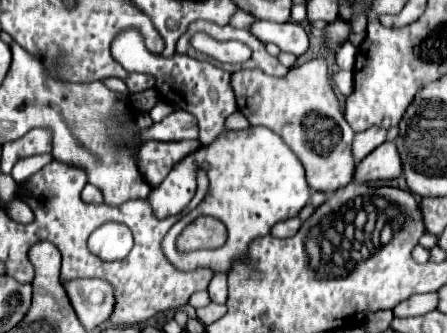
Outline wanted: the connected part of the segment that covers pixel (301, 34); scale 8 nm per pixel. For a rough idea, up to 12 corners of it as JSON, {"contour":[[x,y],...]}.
{"contour":[[260,20],[252,34],[264,44],[302,56],[308,34],[294,20],[284,24]]}

